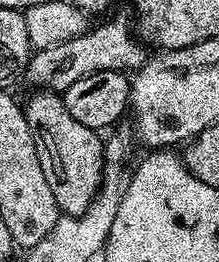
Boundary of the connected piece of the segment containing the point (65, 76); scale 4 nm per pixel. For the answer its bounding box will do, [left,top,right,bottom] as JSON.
[28,19,148,93]

